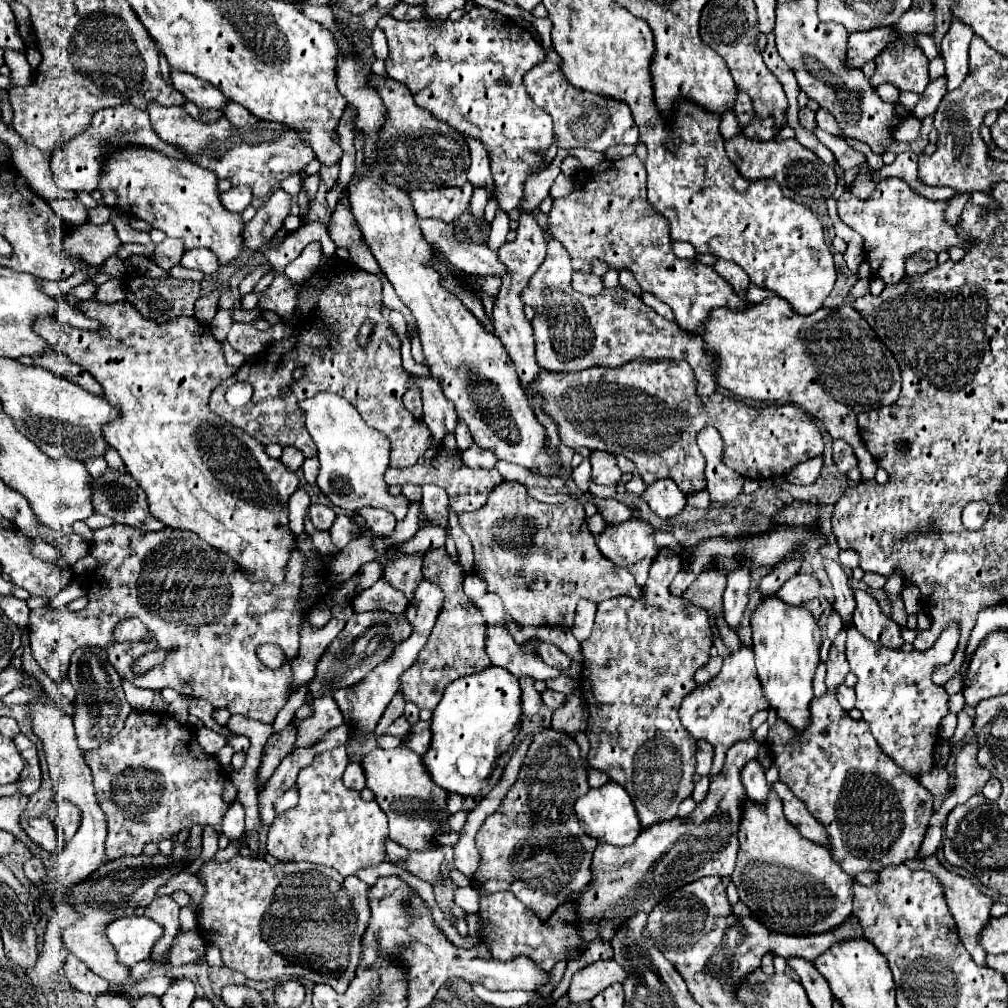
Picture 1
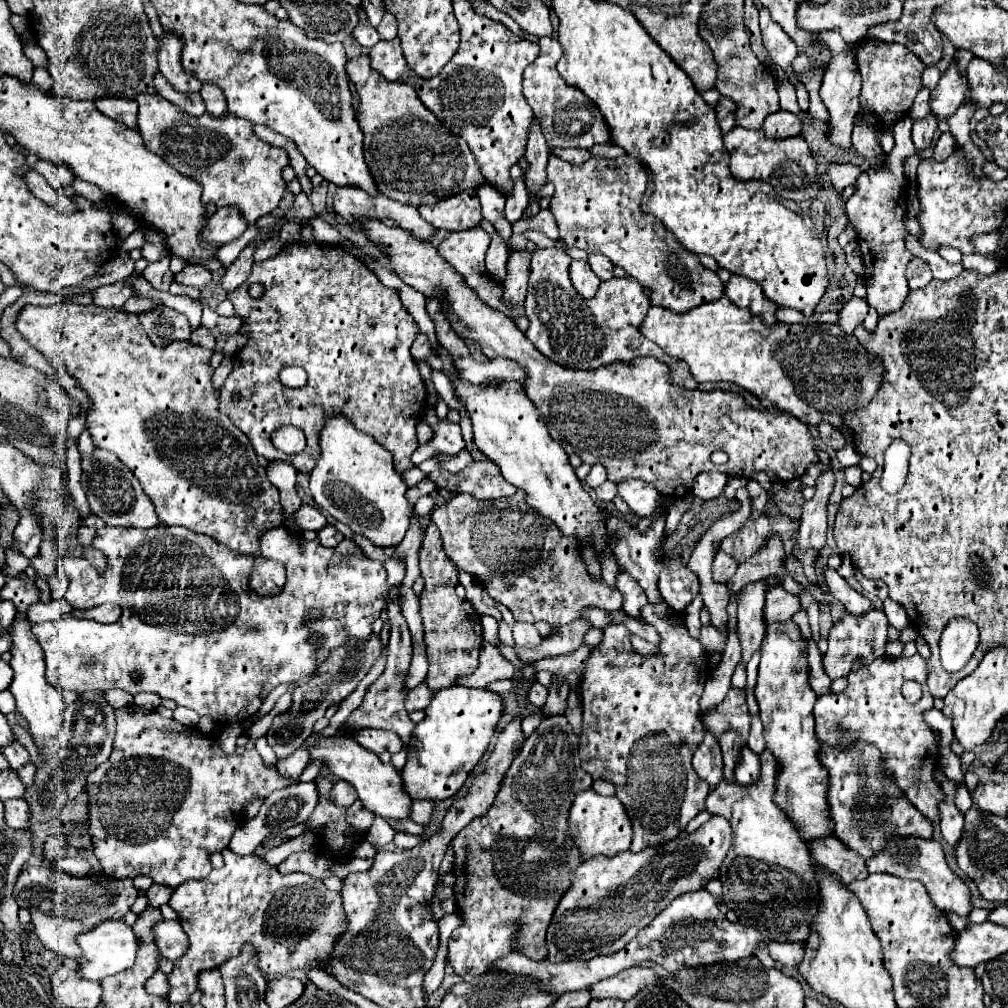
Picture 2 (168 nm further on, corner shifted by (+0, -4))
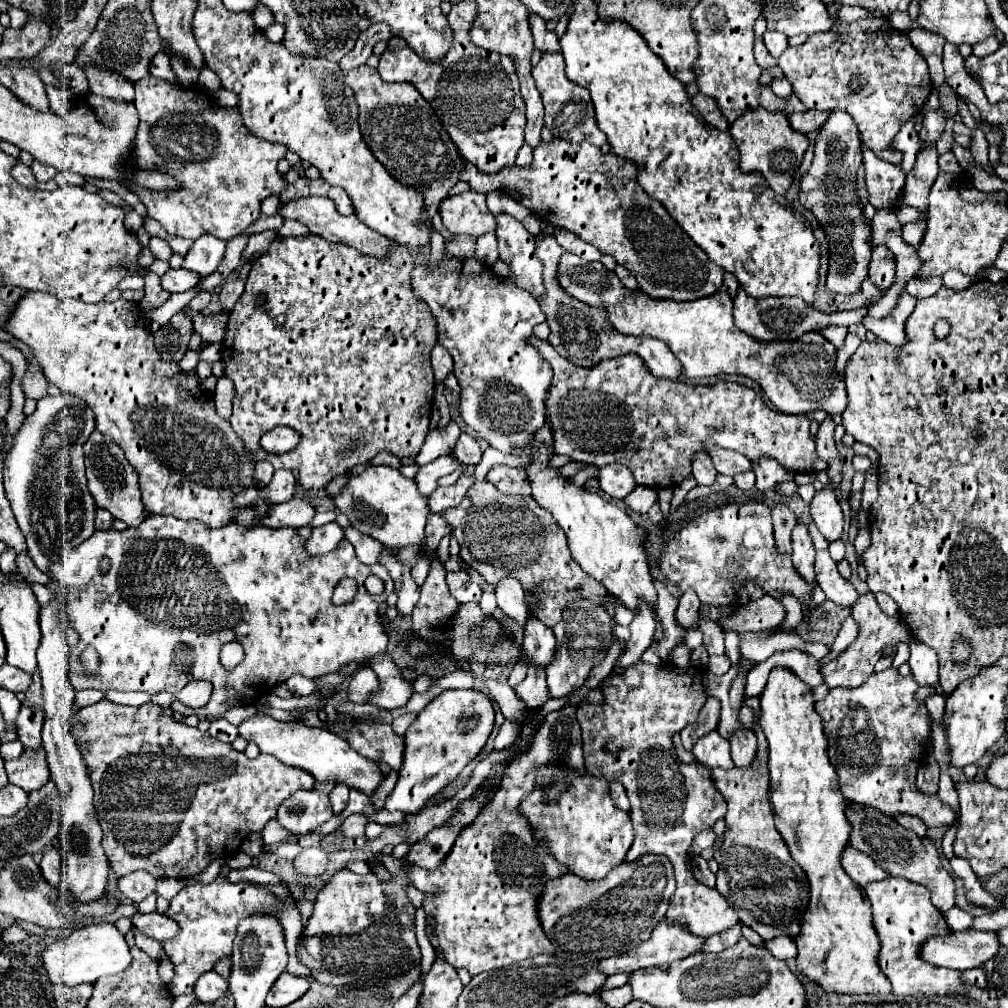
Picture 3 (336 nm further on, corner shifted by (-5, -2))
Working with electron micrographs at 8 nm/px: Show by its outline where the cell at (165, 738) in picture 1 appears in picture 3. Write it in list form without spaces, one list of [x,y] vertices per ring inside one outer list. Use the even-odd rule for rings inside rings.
[[[101,700],[93,706],[87,706],[87,708],[81,708],[79,712],[75,712],[71,716],[71,724],[73,724],[71,736],[75,738],[75,742],[79,746],[79,752],[87,764],[89,778],[91,778],[91,784],[95,790],[93,804],[99,814],[99,824],[103,828],[103,848],[105,848],[105,854],[109,858],[109,864],[111,864],[115,876],[127,876],[135,870],[145,870],[155,878],[181,878],[181,880],[185,880],[189,876],[195,876],[205,866],[209,866],[213,860],[219,860],[219,858],[225,858],[225,856],[237,852],[241,842],[247,838],[247,834],[261,832],[265,828],[265,824],[275,818],[277,808],[281,806],[283,800],[293,796],[297,790],[311,790],[315,786],[315,778],[309,772],[295,770],[293,766],[285,766],[277,758],[267,756],[267,754],[259,754],[255,760],[249,760],[243,752],[233,750],[231,744],[223,744],[217,738],[213,738],[211,734],[203,734],[197,728],[191,728],[183,722],[175,722],[171,708],[163,708],[163,706],[157,706],[151,702],[133,708],[133,706],[119,706],[109,700]]]

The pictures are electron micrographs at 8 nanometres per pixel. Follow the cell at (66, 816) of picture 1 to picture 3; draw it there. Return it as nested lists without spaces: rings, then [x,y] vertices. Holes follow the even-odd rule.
[[[51,850],[41,860],[41,874],[49,882],[49,886],[61,886],[61,852]]]

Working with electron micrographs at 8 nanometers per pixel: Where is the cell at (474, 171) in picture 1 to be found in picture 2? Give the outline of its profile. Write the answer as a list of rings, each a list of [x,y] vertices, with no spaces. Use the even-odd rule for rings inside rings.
[[[484,180],[484,184],[480,184],[476,188],[476,194],[478,194],[480,204],[482,204],[484,220],[492,222],[496,232],[504,240],[508,240],[512,236],[512,224],[504,216],[504,202],[506,202],[506,198],[500,196],[500,192],[496,192],[496,188],[488,180]]]

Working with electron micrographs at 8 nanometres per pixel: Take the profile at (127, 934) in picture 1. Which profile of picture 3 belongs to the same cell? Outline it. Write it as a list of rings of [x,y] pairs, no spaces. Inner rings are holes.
[[[101,922],[91,924],[79,930],[73,930],[67,938],[57,940],[55,944],[47,946],[41,954],[45,972],[49,982],[77,986],[77,984],[93,984],[101,976],[111,976],[123,972],[131,964],[131,952],[125,942],[125,936],[115,928],[115,924]]]

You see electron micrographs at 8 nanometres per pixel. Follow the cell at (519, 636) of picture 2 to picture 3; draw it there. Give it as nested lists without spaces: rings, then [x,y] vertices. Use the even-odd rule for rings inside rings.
[[[501,578],[499,584],[495,586],[495,594],[499,608],[515,622],[525,624],[527,606],[525,606],[525,592],[521,582],[517,582],[517,578]]]

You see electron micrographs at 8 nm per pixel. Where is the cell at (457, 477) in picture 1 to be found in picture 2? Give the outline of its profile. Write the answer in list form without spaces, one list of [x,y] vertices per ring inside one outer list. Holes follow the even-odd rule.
[[[472,462],[468,468],[464,468],[458,474],[452,474],[448,470],[436,470],[426,476],[426,480],[432,480],[436,488],[446,488],[452,492],[466,492],[476,500],[496,500],[502,496],[512,496],[516,488],[500,476],[500,470],[496,464],[488,462]]]

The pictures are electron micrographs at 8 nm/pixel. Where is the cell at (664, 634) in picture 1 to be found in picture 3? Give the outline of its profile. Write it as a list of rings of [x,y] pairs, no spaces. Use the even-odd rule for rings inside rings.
[[[639,661],[629,666],[625,674],[609,676],[601,684],[601,690],[605,694],[605,706],[583,708],[585,704],[579,704],[577,720],[583,734],[585,770],[593,776],[621,782],[627,790],[635,842],[625,862],[637,862],[645,854],[657,854],[673,864],[677,890],[671,896],[665,922],[679,924],[699,938],[709,938],[735,926],[739,922],[737,912],[715,888],[701,886],[695,880],[689,858],[693,838],[701,830],[713,828],[725,816],[725,802],[713,790],[709,770],[677,760],[671,740],[673,734],[697,720],[707,700],[703,674],[693,664],[679,670],[669,664],[655,668]]]

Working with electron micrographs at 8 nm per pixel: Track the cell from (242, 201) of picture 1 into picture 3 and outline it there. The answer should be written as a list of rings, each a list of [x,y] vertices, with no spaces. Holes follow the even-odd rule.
[[[197,238],[197,242],[193,242],[189,252],[185,254],[181,268],[197,272],[201,278],[205,278],[217,270],[225,254],[225,246],[227,242],[221,242],[219,238]]]

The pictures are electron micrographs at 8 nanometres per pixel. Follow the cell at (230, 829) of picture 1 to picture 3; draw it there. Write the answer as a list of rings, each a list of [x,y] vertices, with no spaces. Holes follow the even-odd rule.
[[[217,876],[217,880],[211,884],[185,886],[169,902],[169,908],[165,914],[171,920],[175,920],[179,926],[179,932],[175,938],[161,942],[165,954],[175,964],[175,978],[173,978],[175,982],[169,984],[171,994],[173,994],[173,990],[175,990],[175,996],[193,992],[195,980],[203,972],[213,970],[213,966],[219,958],[225,958],[231,954],[237,922],[241,918],[245,918],[245,914],[253,914],[253,910],[273,910],[273,914],[277,914],[277,916],[281,914],[279,902],[269,890],[265,890],[253,882],[231,884],[223,876]]]

